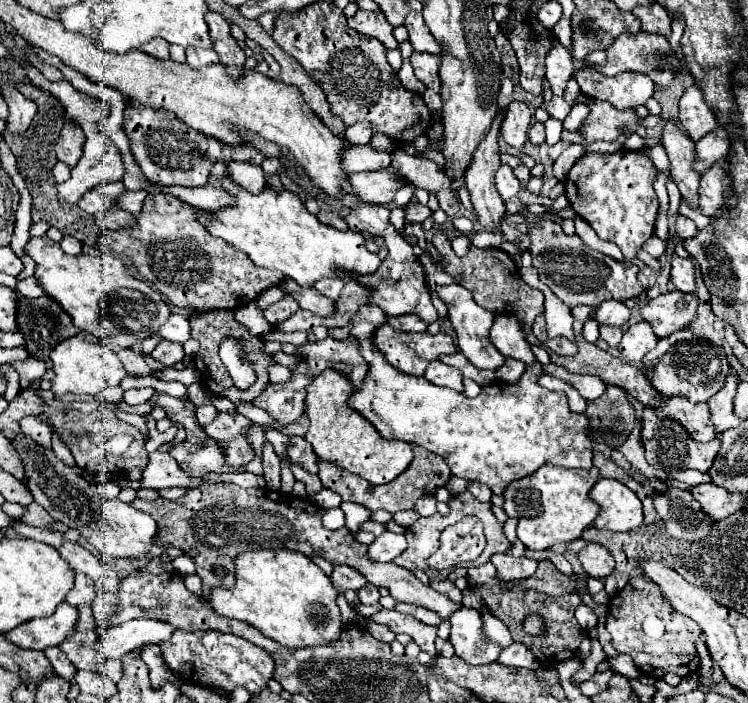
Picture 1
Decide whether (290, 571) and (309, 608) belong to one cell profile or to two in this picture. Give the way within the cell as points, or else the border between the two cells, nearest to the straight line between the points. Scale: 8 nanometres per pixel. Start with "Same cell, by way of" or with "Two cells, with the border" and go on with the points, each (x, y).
Same cell, by way of (296, 590)

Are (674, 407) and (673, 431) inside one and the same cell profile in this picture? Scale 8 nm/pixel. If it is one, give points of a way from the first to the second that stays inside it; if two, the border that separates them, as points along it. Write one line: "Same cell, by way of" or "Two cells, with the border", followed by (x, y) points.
Two cells, with the border (659, 408), (659, 414), (663, 418), (674, 418), (685, 427), (685, 430), (688, 430), (691, 438), (694, 438), (697, 442), (707, 443), (719, 438)

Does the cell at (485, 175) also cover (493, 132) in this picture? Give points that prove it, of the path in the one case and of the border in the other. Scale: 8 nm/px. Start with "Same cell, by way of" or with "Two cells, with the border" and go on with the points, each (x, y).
Same cell, by way of (488, 170)

